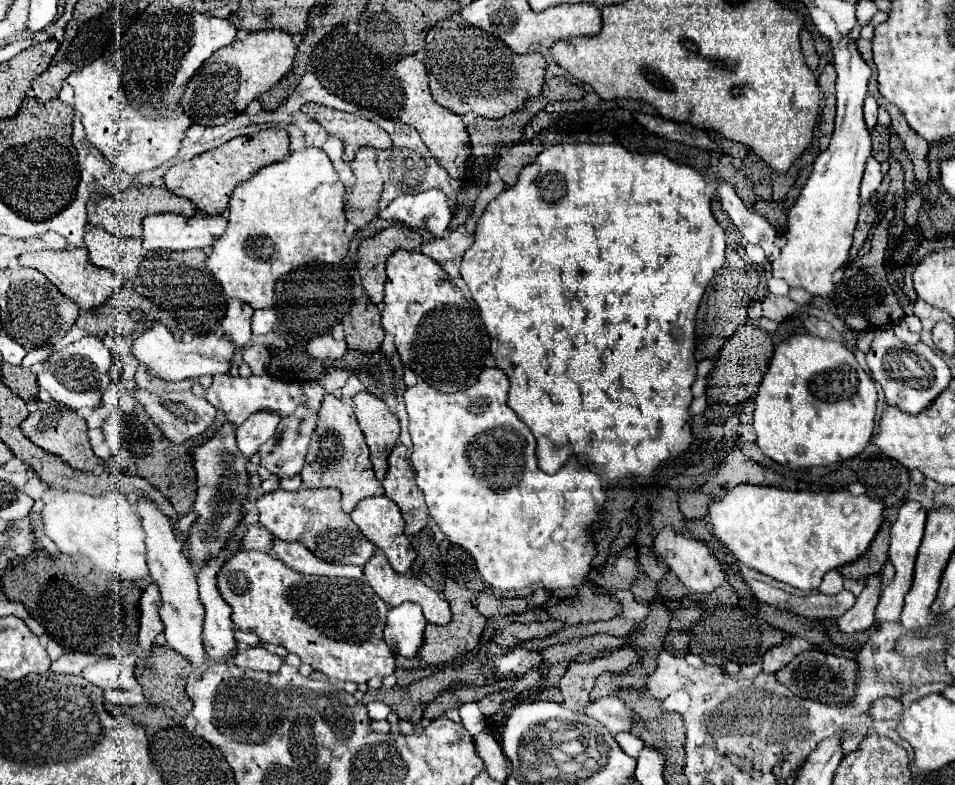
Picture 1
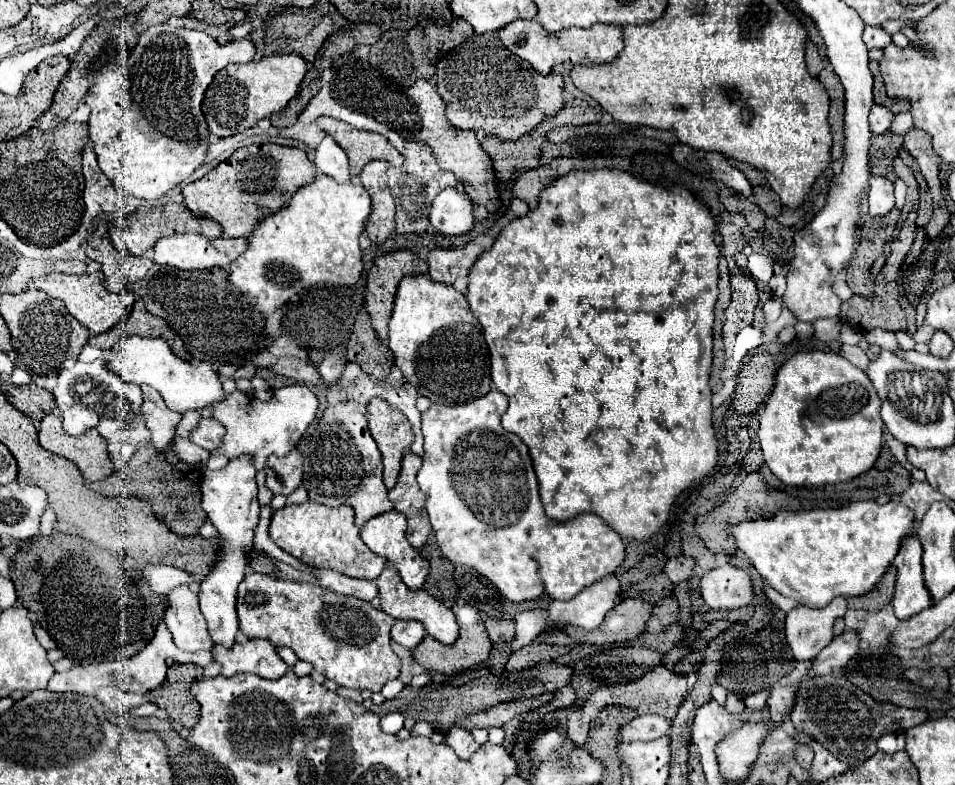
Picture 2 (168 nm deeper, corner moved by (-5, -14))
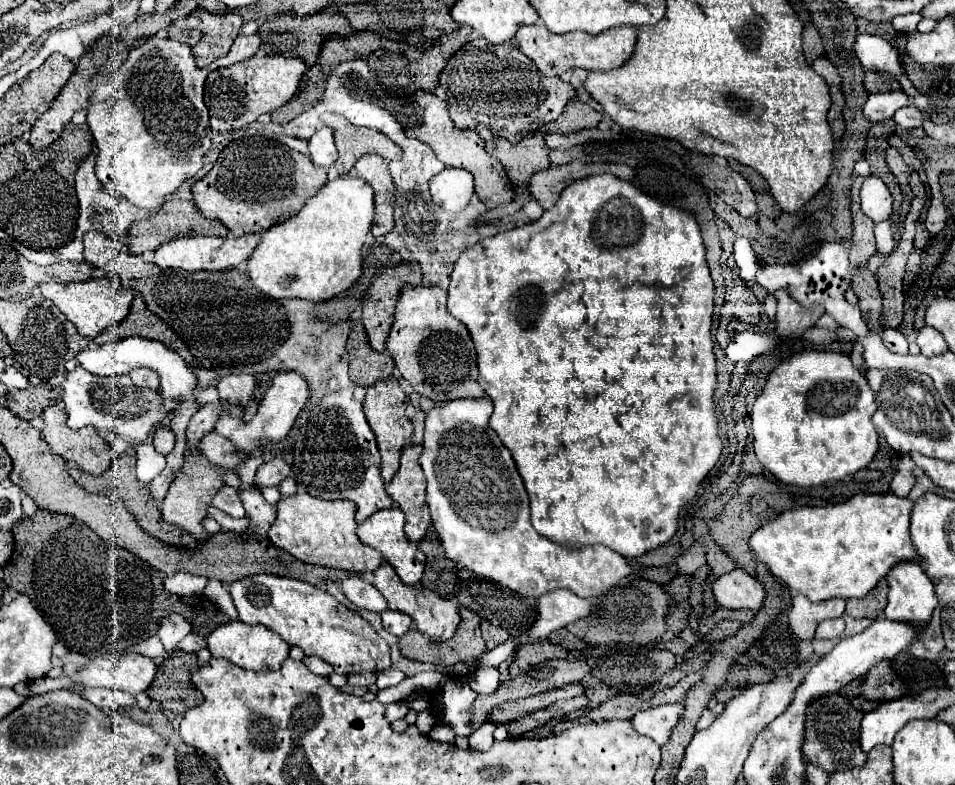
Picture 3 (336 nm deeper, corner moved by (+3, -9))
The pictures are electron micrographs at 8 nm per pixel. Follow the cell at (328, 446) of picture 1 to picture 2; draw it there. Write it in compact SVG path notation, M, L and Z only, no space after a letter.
M340 402L336 406L326 408L324 428L322 426L310 426L304 432L304 438L298 444L298 450L304 456L304 488L308 490L308 498L326 506L352 506L356 510L356 526L362 528L370 518L394 510L392 502L388 500L388 490L382 482L382 456L380 450L368 430L366 416L358 402Z

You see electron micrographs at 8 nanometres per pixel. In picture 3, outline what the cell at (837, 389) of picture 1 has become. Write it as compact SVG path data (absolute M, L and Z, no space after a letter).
M810 349L810 351L800 351L800 353L794 353L792 357L780 361L776 365L776 369L770 373L768 381L766 381L766 387L762 391L762 395L754 401L754 407L752 407L752 435L754 435L754 451L756 451L756 457L758 461L776 477L780 479L782 483L788 483L788 485L800 485L800 487L814 487L814 485L822 485L826 481L840 481L848 475L854 475L856 471L868 467L868 463L874 459L876 451L878 451L878 433L872 425L872 415L876 411L876 401L874 401L874 393L866 381L866 377L852 365L850 357L844 355L844 353L836 353L836 351L816 351L816 349Z

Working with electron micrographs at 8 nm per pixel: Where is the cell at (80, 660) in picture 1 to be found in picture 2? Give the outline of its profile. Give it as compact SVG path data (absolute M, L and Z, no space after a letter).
M160 624L156 628L154 638L150 640L150 644L140 654L136 654L132 658L122 658L122 660L116 660L116 662L98 662L98 664L88 664L88 666L74 666L70 672L54 674L52 680L48 682L48 690L50 692L94 694L102 686L118 686L118 688L128 690L128 692L146 694L146 692L158 688L166 680L166 668L168 668L166 666L166 658L173 658L175 662L181 664L193 663L201 667L205 667L213 661L210 650L202 650L196 653L185 653L184 651L178 650L174 646L174 642L170 640L170 632L166 630L166 626Z

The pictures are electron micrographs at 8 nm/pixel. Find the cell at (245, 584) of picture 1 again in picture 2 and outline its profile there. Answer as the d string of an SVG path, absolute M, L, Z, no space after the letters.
M246 574L238 586L238 620L240 630L248 638L268 638L274 646L288 646L296 652L300 660L312 662L314 670L322 672L326 678L338 682L346 688L380 692L388 680L398 678L400 658L390 646L390 628L396 622L392 616L376 610L364 600L336 594L332 590L308 584L290 582L282 578L272 578L266 574Z

